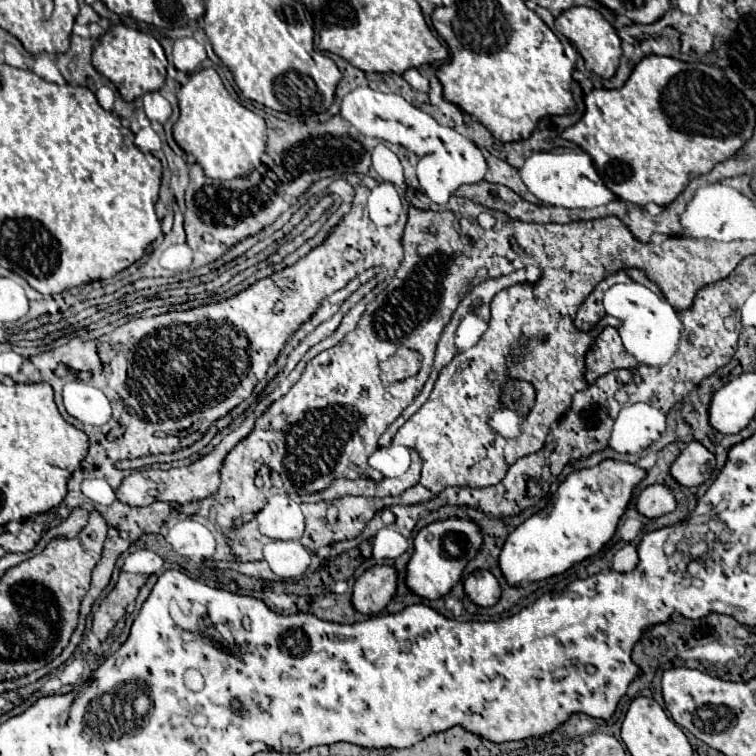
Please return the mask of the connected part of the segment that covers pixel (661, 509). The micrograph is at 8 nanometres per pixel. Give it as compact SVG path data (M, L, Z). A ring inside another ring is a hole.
M663 484L647 486L637 500L637 510L647 518L659 518L659 516L675 510L675 506L677 506L677 502L675 502L673 490Z

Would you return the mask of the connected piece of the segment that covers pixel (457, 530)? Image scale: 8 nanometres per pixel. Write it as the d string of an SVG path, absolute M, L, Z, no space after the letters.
M445 518L421 528L415 536L415 550L407 564L407 586L429 600L437 600L461 580L465 566L479 554L483 546L481 528L469 518Z

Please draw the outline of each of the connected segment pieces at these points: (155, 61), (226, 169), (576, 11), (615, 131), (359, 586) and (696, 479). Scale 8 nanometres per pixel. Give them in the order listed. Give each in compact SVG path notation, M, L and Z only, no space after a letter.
M123 24L111 26L93 48L95 70L115 84L125 102L133 102L147 92L159 90L165 84L167 64L164 49L153 36L125 28Z
M213 68L191 74L189 82L179 90L177 98L181 116L173 126L173 138L187 154L195 156L207 178L243 178L259 166L267 142L265 120L233 98Z
M573 6L555 18L555 28L565 38L569 38L569 42L577 48L577 52L581 54L587 68L591 68L601 78L615 76L619 58L621 58L621 40L619 40L615 28L597 10L585 8L585 6Z
M647 56L635 66L623 88L589 92L585 96L583 118L561 136L575 142L593 158L603 184L617 198L637 206L649 202L669 206L691 178L707 174L715 164L731 158L751 138L753 126L753 104L729 84L723 70L707 64L685 64L667 56Z
M373 566L365 570L353 586L353 606L363 614L379 614L397 590L397 570L393 566Z
M689 442L679 458L671 466L671 476L683 484L683 486L699 486L705 480L709 480L711 472L715 470L715 456L701 444L701 442Z

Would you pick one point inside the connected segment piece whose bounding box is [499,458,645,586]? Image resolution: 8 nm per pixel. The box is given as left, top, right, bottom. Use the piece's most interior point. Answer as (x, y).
(581, 517)

